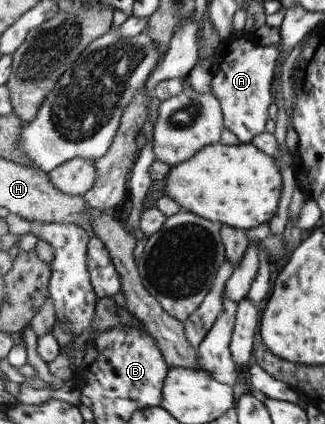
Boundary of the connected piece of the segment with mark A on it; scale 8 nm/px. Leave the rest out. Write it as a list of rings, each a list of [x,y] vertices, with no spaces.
[[[244,37],[224,39],[214,51],[211,64],[214,95],[221,100],[226,128],[236,133],[242,144],[252,143],[257,135],[265,132],[264,129],[270,121],[270,105],[273,102],[272,81],[276,75],[276,61],[278,61],[279,53],[278,47],[262,47],[262,45],[256,45],[254,41],[248,41]]]

